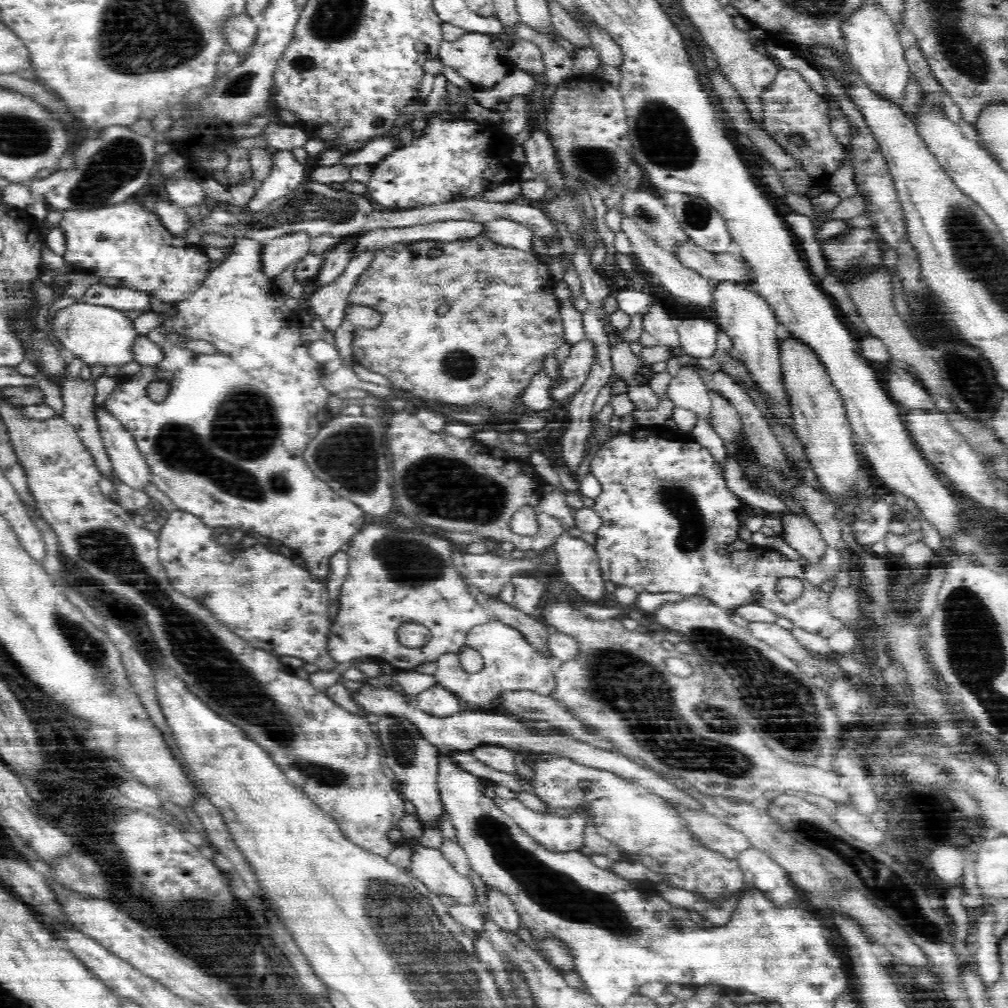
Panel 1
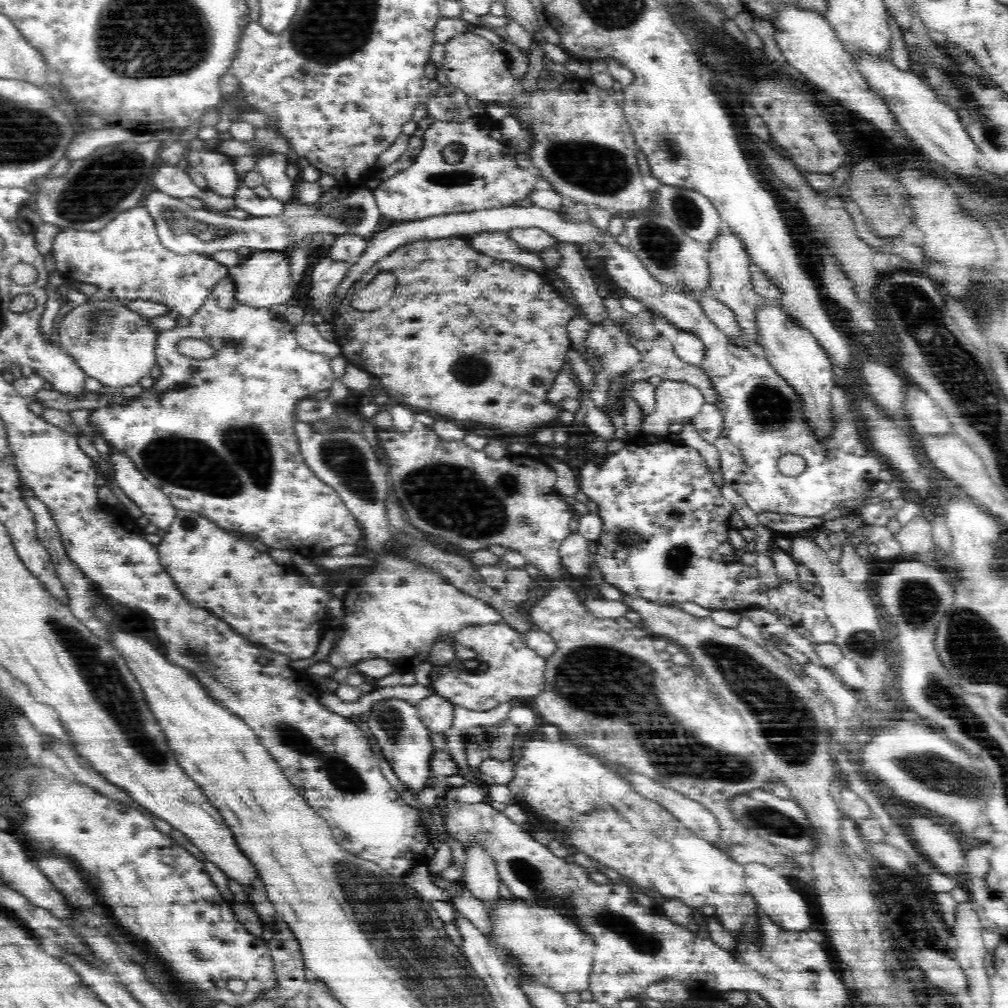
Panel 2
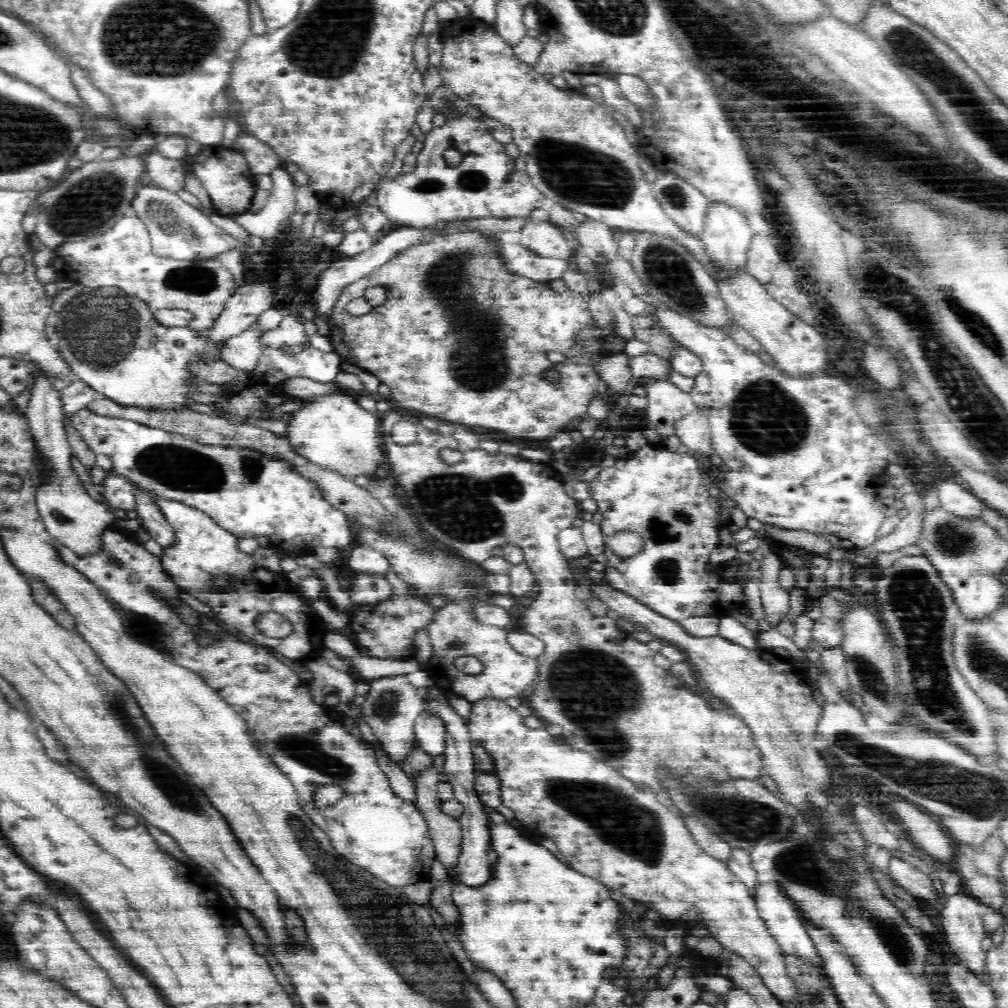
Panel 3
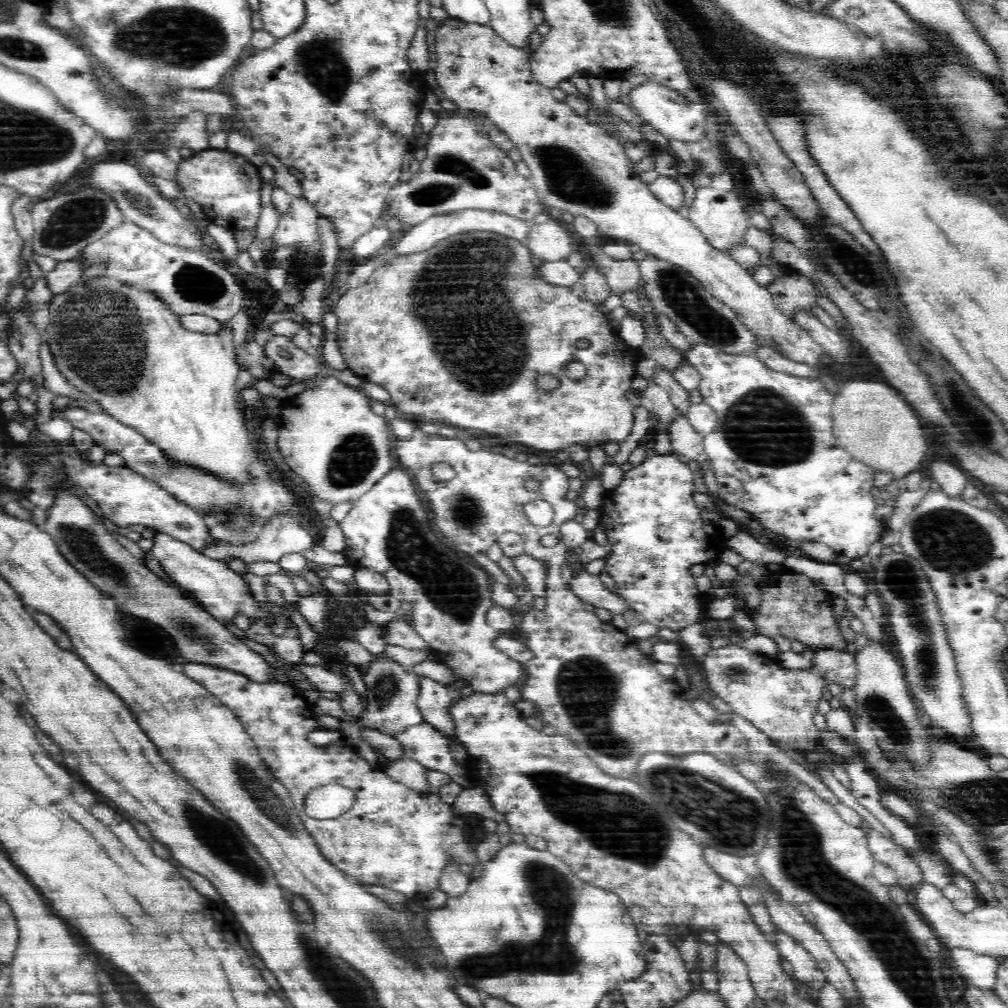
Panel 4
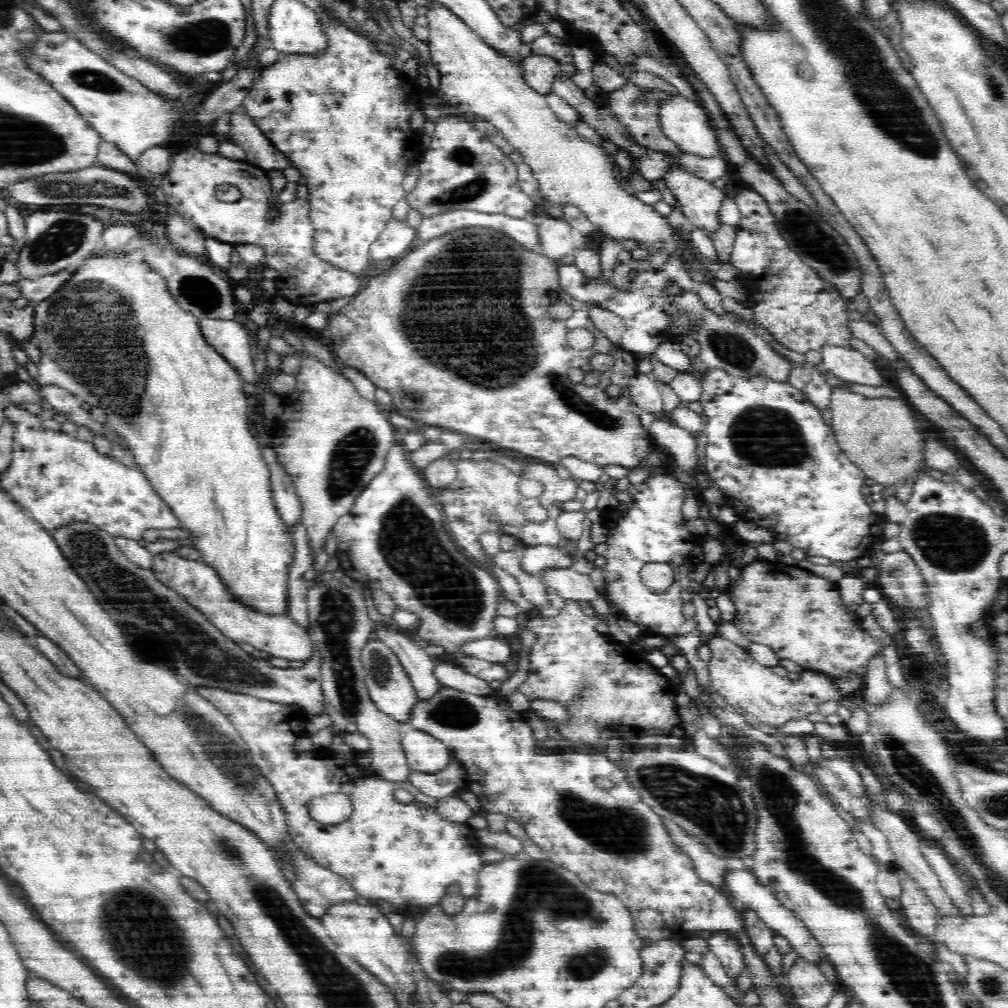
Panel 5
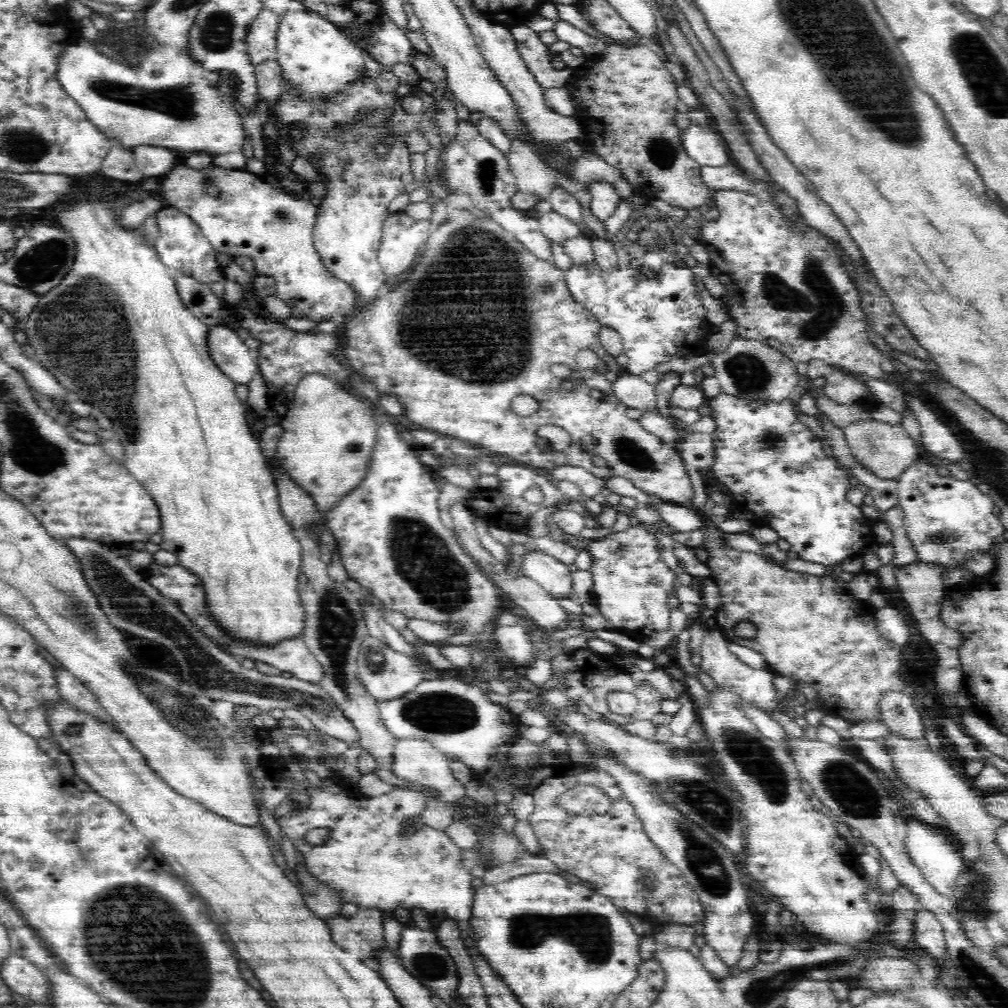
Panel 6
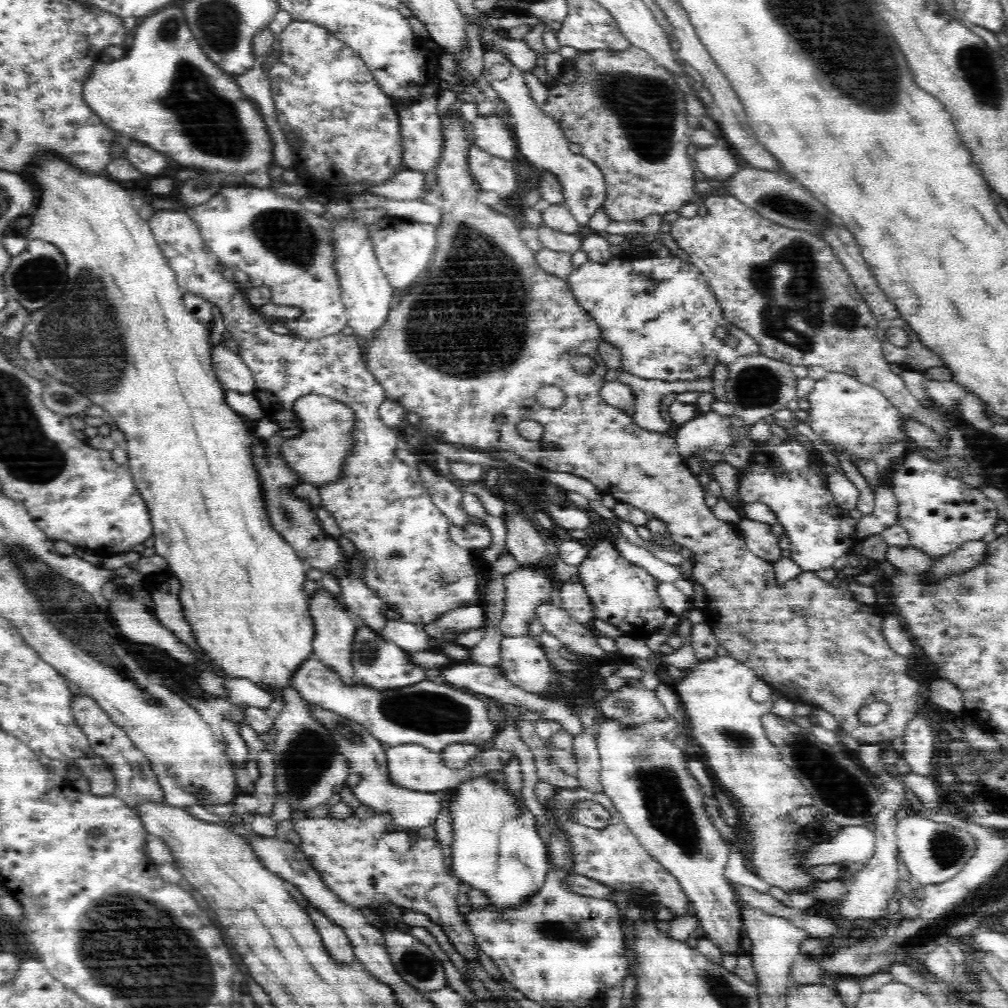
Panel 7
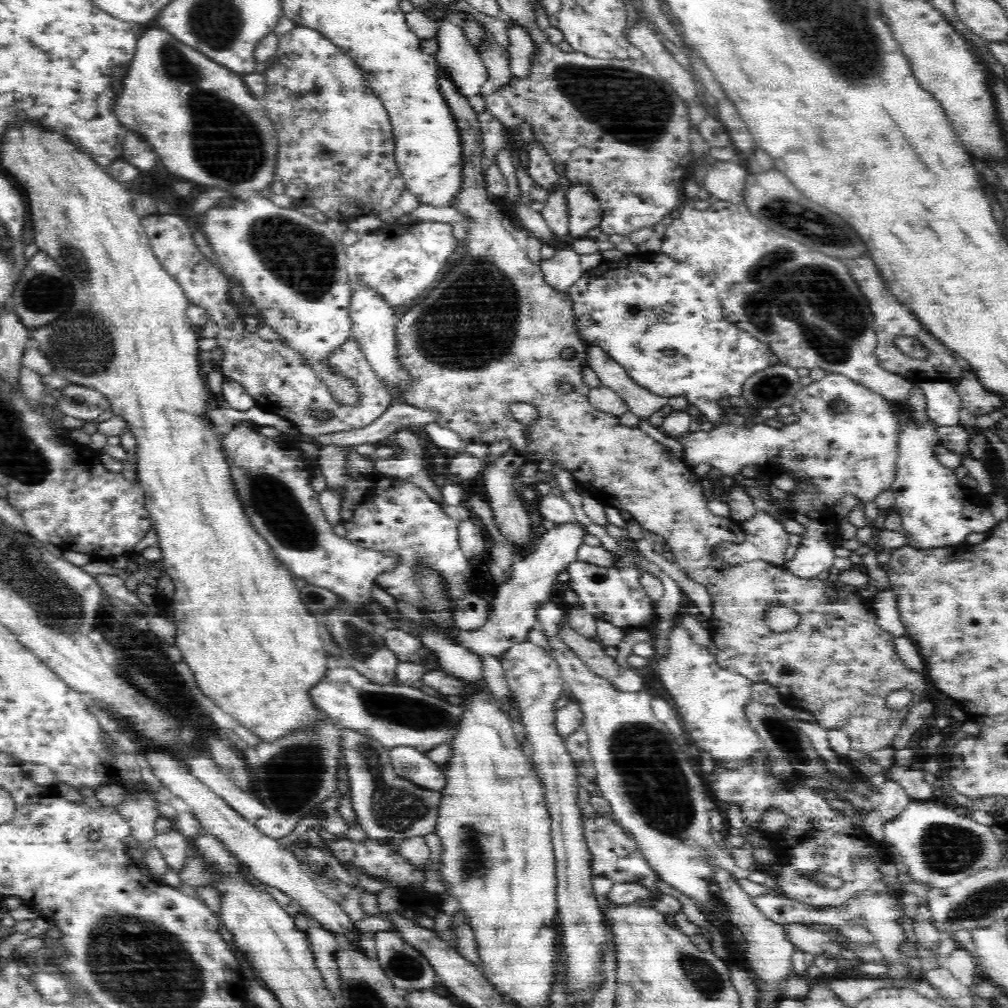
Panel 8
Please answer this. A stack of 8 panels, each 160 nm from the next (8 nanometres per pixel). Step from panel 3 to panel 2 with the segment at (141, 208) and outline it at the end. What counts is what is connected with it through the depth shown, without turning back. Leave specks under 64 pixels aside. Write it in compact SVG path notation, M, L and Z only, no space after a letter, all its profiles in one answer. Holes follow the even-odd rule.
M362 187L352 190L346 198L335 199L320 207L315 203L310 207L300 205L300 201L290 199L280 216L251 216L238 219L198 206L195 208L186 199L174 198L161 191L152 192L146 198L146 208L155 220L157 237L166 247L178 253L194 252L212 255L220 250L246 248L249 251L283 250L289 244L301 242L308 234L353 234L370 238L378 232L382 214L377 208L372 191Z

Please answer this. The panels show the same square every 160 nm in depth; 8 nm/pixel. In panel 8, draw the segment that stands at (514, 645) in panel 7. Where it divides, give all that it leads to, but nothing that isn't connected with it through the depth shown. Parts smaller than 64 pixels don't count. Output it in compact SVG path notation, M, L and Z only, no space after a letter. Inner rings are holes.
M522 642L509 649L500 659L504 667L506 681L516 708L520 711L521 723L527 734L527 747L531 756L531 768L538 777L543 790L543 804L550 813L550 832L555 854L556 896L560 922L564 929L564 961L568 965L568 983L572 989L590 982L599 968L599 950L608 946L606 925L602 921L602 911L592 887L591 856L583 836L582 812L578 807L577 770L570 754L568 754L564 739L554 729L556 700L563 696L566 690L562 670L557 659L532 642Z

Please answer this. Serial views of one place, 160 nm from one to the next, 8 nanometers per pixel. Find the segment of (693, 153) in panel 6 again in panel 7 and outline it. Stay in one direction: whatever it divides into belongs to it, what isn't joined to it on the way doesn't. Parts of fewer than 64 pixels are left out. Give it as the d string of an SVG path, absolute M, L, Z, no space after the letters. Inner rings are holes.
M723 142L696 152L696 168L707 179L720 180L724 183L738 172L738 162L730 148Z

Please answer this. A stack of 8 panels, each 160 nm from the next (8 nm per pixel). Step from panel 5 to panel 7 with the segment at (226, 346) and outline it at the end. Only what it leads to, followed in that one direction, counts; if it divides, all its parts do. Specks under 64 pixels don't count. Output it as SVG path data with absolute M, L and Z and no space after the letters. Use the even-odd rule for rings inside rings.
M222 342L212 346L212 366L223 388L237 390L240 394L251 394L256 381L252 371L244 364L237 352L230 351Z

